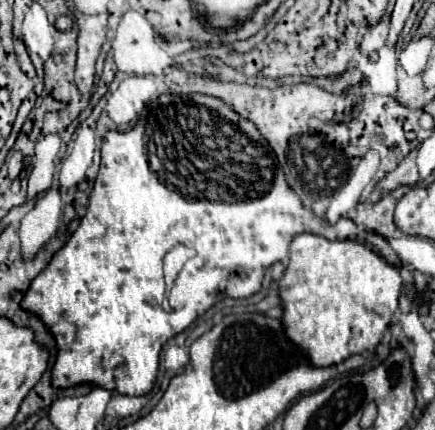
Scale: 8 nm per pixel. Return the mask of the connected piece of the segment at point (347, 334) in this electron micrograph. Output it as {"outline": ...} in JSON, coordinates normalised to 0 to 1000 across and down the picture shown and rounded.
{"outline":[[[687,544],[669,563],[664,581],[664,614],[646,651],[637,651],[641,693],[651,707],[651,758],[660,786],[706,823],[715,851],[766,851],[789,842],[811,823],[862,819],[871,805],[890,758],[899,753],[913,693],[922,684],[922,642],[917,628],[890,614],[867,586],[844,577],[839,567],[789,558],[761,563],[743,549],[724,544]]]}

